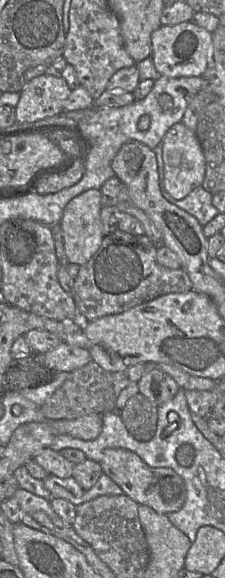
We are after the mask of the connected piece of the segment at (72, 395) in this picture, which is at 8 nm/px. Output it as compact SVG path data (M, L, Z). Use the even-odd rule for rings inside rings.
M92 360L83 367L71 371L62 385L40 406L40 411L47 419L75 419L92 413L104 414L114 411L120 392L129 384L137 383L145 372L155 368L171 376L180 388L191 377L190 374L165 363L138 363L122 371L110 372Z

